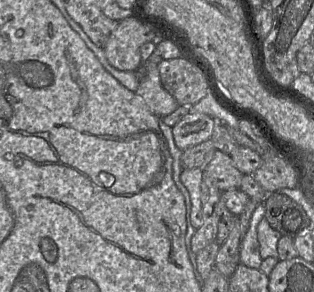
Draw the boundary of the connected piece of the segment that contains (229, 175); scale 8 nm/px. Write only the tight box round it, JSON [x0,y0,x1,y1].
[203,150,243,192]

